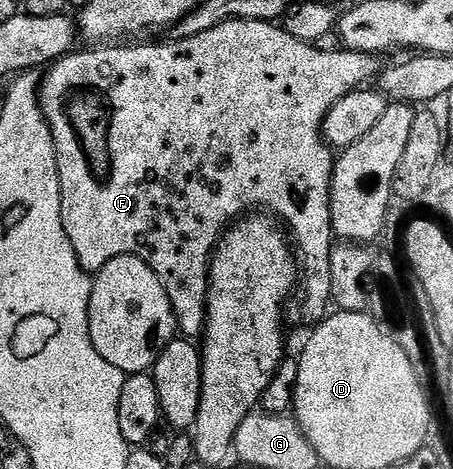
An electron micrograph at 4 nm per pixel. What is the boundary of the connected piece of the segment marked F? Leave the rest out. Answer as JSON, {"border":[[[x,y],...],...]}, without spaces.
{"border":[[[231,19],[222,25],[214,25],[214,29],[206,29],[206,33],[198,33],[198,37],[167,42],[156,43],[153,47],[100,45],[97,46],[100,47],[97,51],[77,50],[51,64],[46,71],[48,76],[45,74],[40,84],[40,108],[48,119],[60,166],[62,225],[66,229],[66,237],[70,237],[70,245],[74,245],[74,253],[82,269],[89,273],[98,272],[102,265],[106,265],[106,261],[114,261],[114,257],[119,255],[133,255],[146,261],[146,265],[154,269],[158,281],[162,281],[166,297],[170,297],[179,334],[184,337],[200,337],[204,334],[204,322],[208,320],[208,269],[212,252],[224,238],[225,231],[237,219],[253,209],[263,209],[290,232],[290,243],[294,248],[298,268],[299,295],[301,294],[300,304],[296,307],[297,317],[305,319],[309,325],[321,322],[329,314],[333,302],[330,263],[334,246],[330,213],[334,151],[324,140],[324,122],[330,109],[342,101],[342,97],[371,84],[368,82],[371,79],[373,82],[379,76],[382,70],[381,60],[375,55],[347,49],[323,51],[323,46],[303,43],[298,41],[298,37],[290,37],[290,33],[275,22],[263,23],[249,19]]]}

